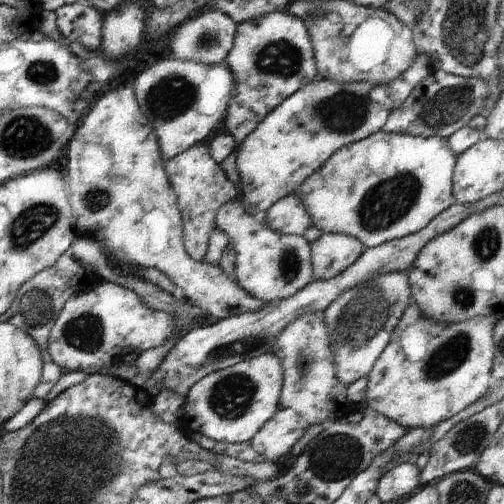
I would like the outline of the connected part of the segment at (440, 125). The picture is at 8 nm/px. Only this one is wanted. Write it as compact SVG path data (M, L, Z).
M438 70L432 71L424 80L420 80L420 84L412 90L404 103L391 110L383 130L388 133L406 134L424 139L430 137L448 139L454 132L467 127L472 118L479 116L485 110L486 98L488 98L488 84L484 80L480 80L480 78L462 78Z

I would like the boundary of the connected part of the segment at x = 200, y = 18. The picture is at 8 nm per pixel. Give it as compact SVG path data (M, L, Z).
M219 10L197 12L184 22L180 22L172 30L170 48L172 48L173 57L179 60L206 64L207 66L221 64L228 57L228 52L232 50L236 30L238 30L238 24L230 16Z

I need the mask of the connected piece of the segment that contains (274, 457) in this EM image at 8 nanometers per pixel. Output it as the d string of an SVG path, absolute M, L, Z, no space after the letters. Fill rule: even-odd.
M280 408L249 444L264 461L277 463L280 458L284 460L290 455L293 446L304 436L308 428L310 426L304 416L300 416L292 408Z

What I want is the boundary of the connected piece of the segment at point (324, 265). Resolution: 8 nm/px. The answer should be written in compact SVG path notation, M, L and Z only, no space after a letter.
M323 233L311 243L315 279L331 280L353 266L365 252L362 242L344 234Z

